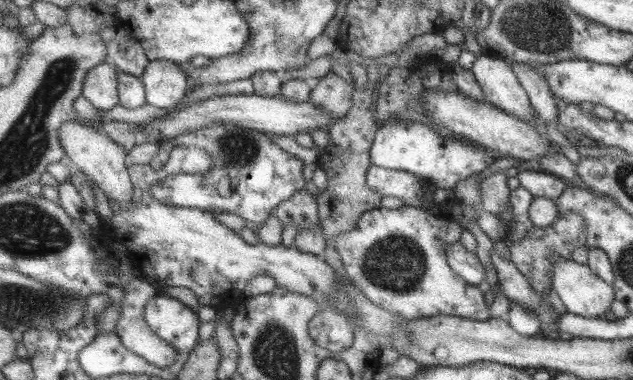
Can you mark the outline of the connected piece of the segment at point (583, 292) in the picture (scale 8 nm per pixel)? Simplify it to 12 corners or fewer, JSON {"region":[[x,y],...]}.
{"region":[[572,258],[554,264],[566,310],[603,318],[614,286]]}

